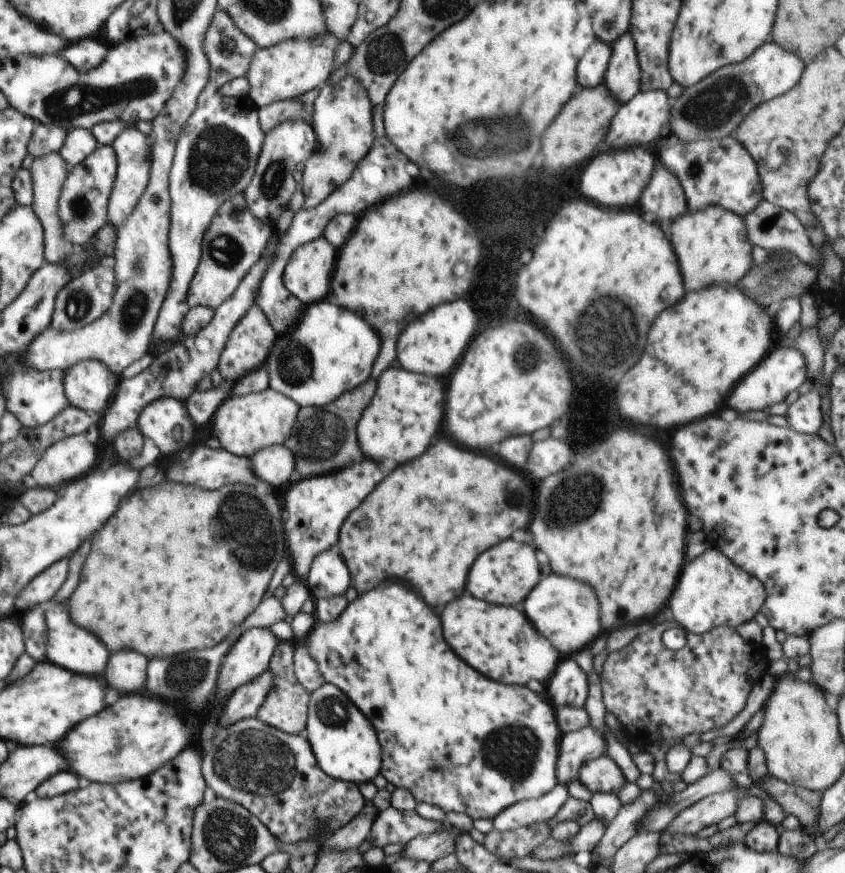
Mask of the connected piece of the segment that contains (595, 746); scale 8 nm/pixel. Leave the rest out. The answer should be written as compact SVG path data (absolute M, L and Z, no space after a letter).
M592 726L563 733L559 742L556 765L558 783L568 786L577 778L582 766L606 752L606 740L601 730Z

